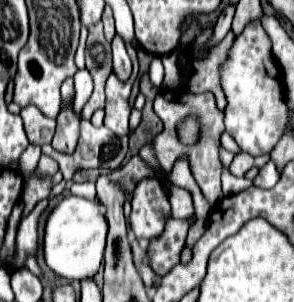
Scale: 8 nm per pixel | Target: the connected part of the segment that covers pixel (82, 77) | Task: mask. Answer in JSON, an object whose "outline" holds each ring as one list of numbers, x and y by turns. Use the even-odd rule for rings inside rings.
{"outline":[[87,69,79,70,75,76,75,112,81,112,93,92,93,80]]}

